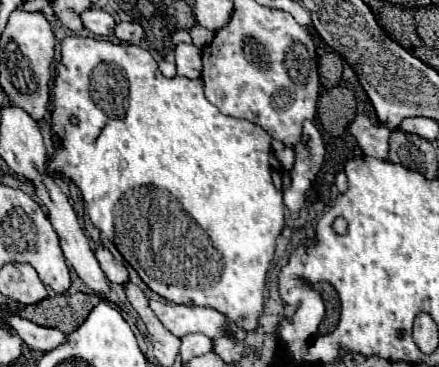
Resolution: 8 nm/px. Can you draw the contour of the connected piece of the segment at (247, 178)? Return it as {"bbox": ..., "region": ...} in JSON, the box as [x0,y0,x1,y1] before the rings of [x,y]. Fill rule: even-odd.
{"bbox":[46,36,284,330],"region":[[[66,36],[62,40],[62,56],[56,64],[56,76],[52,82],[52,112],[50,112],[50,132],[52,132],[52,156],[46,160],[46,170],[50,174],[62,174],[70,178],[82,192],[85,213],[90,216],[92,224],[100,228],[108,240],[114,242],[118,252],[124,256],[128,264],[140,274],[140,278],[160,296],[174,304],[194,304],[194,306],[212,306],[216,310],[226,312],[228,318],[236,320],[244,330],[254,330],[256,320],[262,314],[264,304],[264,280],[274,256],[276,236],[284,228],[284,204],[282,204],[282,166],[276,160],[270,148],[270,134],[266,134],[260,126],[228,118],[220,114],[220,110],[210,104],[202,92],[202,80],[190,78],[166,78],[158,70],[152,54],[136,44],[116,44],[104,38],[92,36]],[[70,116],[78,118],[74,126]]]}

